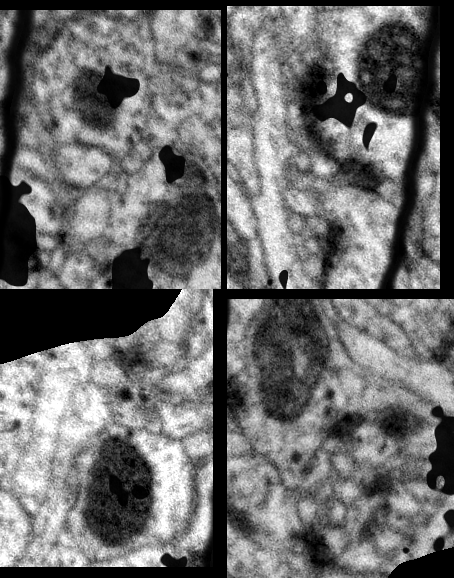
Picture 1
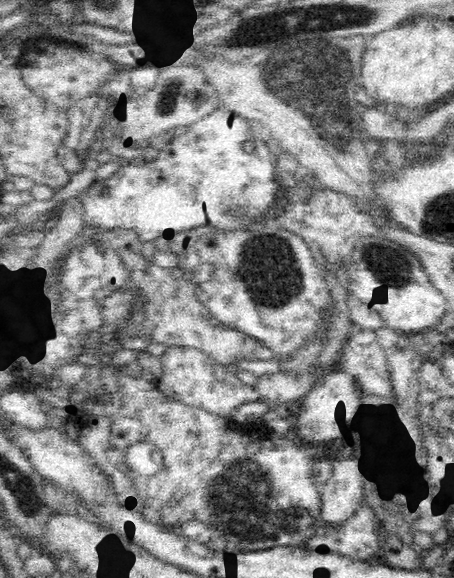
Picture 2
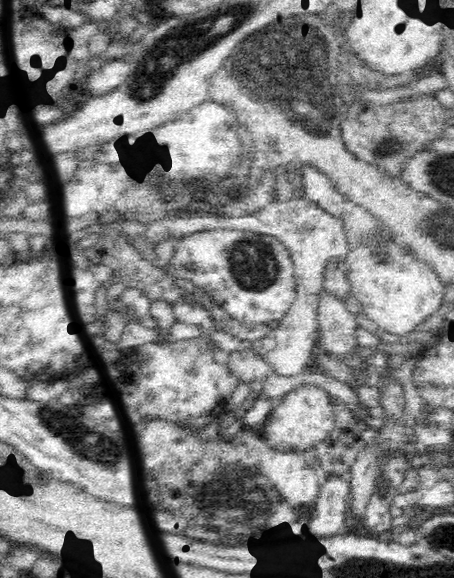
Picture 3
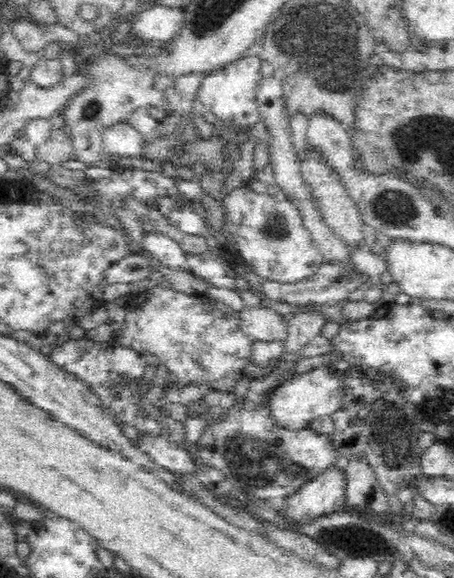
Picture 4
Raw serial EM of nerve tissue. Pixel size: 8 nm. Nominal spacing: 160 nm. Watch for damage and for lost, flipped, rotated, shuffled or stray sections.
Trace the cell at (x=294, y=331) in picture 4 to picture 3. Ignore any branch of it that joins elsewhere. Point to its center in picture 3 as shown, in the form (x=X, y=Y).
(x=315, y=240)

